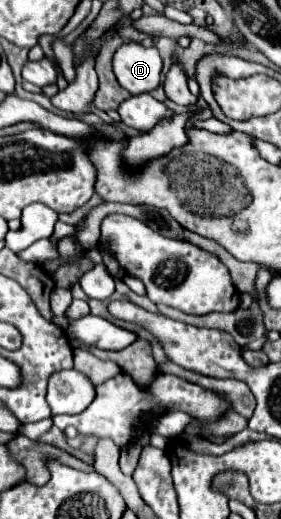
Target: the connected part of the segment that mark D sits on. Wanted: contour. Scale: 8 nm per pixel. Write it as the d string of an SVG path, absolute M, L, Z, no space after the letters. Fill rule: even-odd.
M137 42L121 44L113 56L113 74L117 82L133 96L151 92L161 82L161 56L155 46L145 48Z

